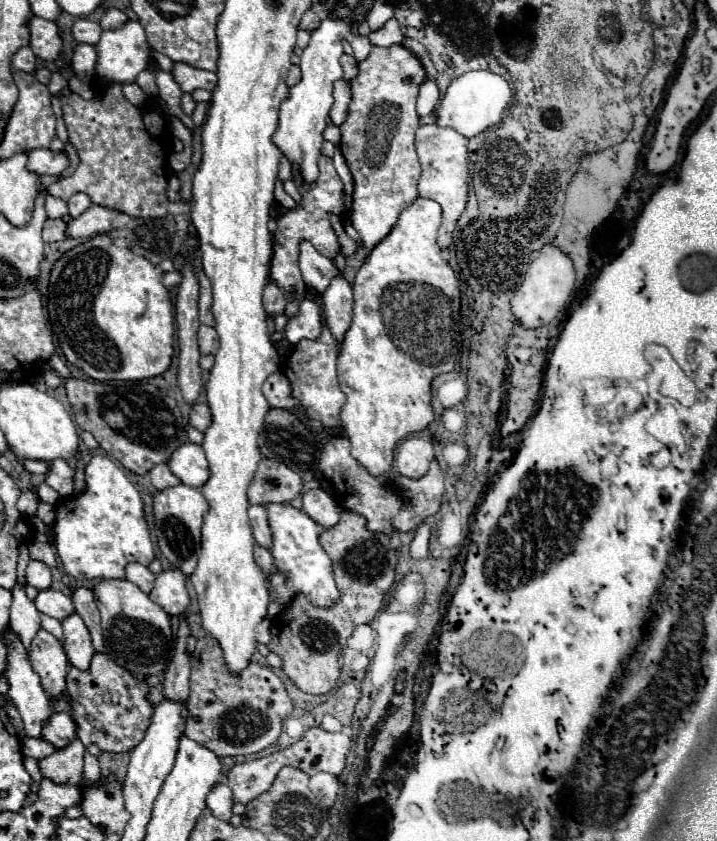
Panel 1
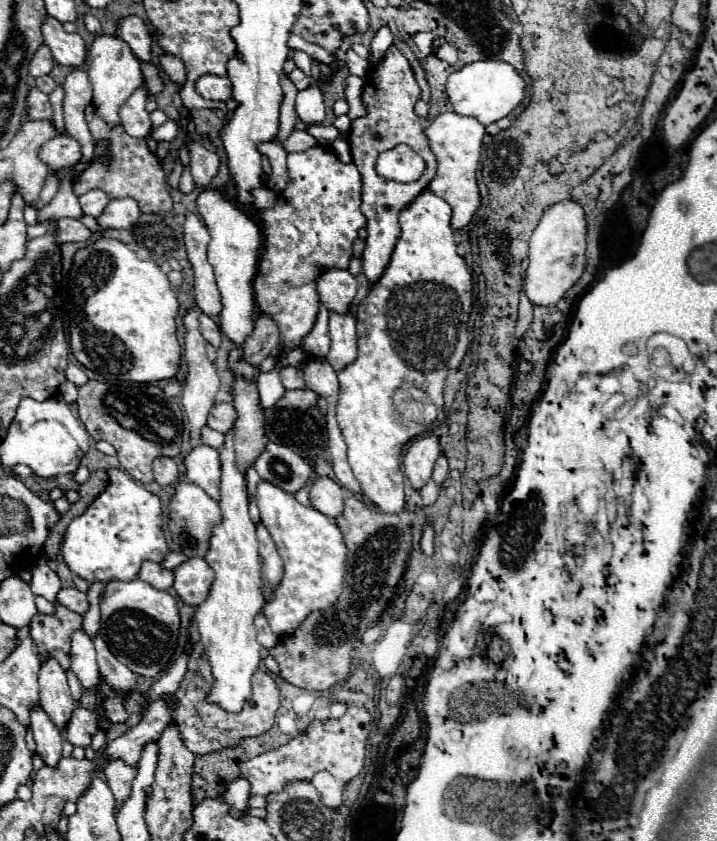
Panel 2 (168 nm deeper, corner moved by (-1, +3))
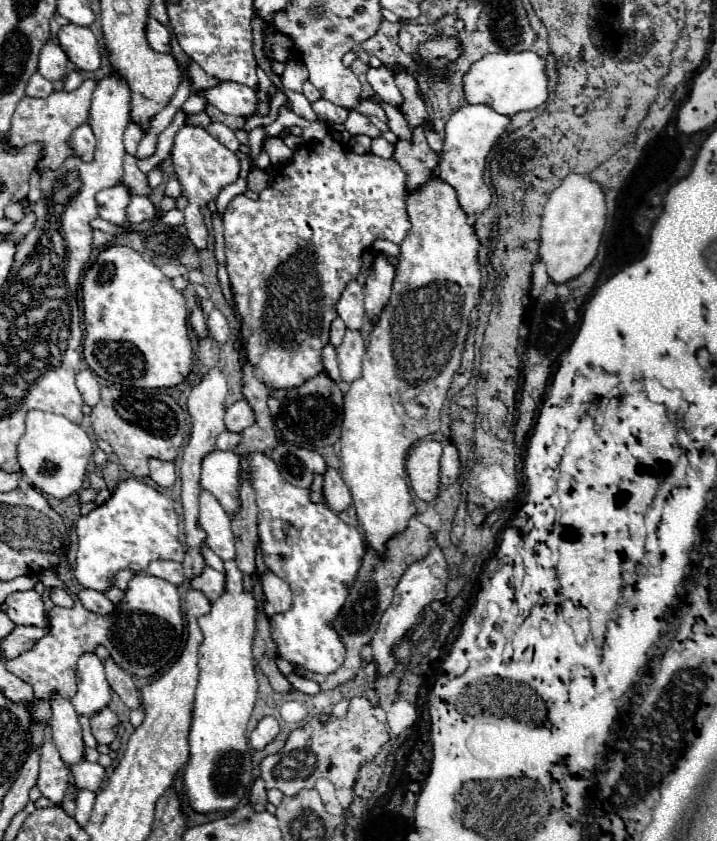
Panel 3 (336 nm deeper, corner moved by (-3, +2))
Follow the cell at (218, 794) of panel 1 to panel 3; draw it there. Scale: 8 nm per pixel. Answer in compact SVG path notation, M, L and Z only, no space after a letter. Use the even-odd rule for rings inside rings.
M258 778L252 786L252 792L250 792L250 804L254 808L254 812L264 812L266 810L266 804L268 804L268 798L266 798L266 788L264 788L264 780Z

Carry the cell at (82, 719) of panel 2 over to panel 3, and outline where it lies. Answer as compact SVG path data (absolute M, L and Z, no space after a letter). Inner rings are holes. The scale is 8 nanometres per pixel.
M104 708L102 712L98 712L90 720L90 724L92 724L92 734L98 740L98 744L112 744L116 740L120 720L110 708Z

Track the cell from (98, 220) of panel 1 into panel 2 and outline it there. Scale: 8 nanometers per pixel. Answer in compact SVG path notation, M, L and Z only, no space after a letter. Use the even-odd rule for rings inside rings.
M112 199L96 221L102 229L130 229L138 217L140 209L134 199Z

